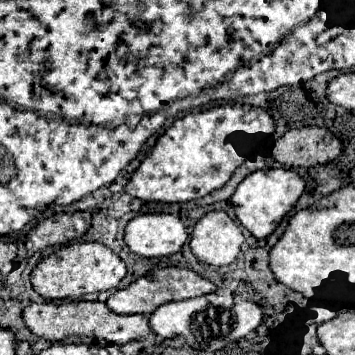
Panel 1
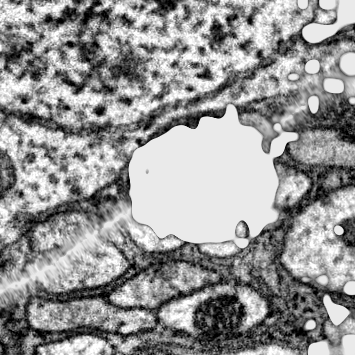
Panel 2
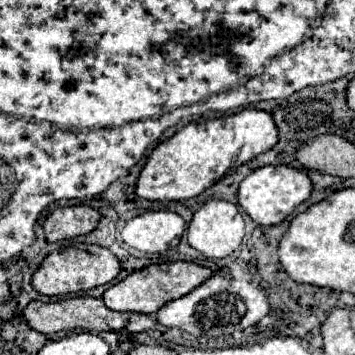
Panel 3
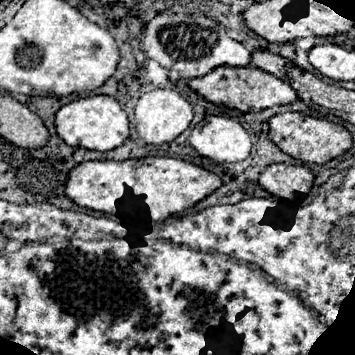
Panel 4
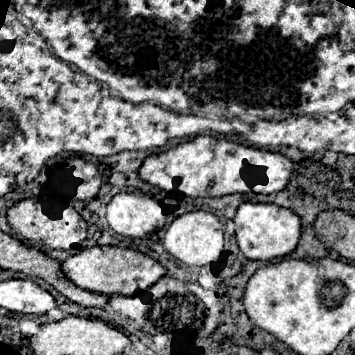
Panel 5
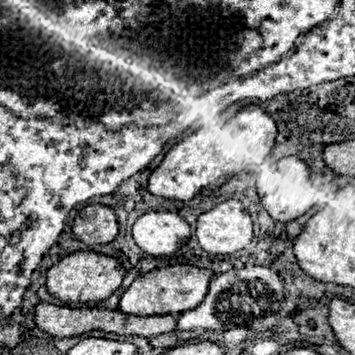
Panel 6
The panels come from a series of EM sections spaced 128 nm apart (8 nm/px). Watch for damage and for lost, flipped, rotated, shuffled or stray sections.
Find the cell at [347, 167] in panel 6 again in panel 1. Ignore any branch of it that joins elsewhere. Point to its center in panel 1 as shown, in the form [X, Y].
[303, 147]

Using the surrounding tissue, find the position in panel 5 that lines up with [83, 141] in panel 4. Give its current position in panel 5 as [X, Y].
[273, 213]

